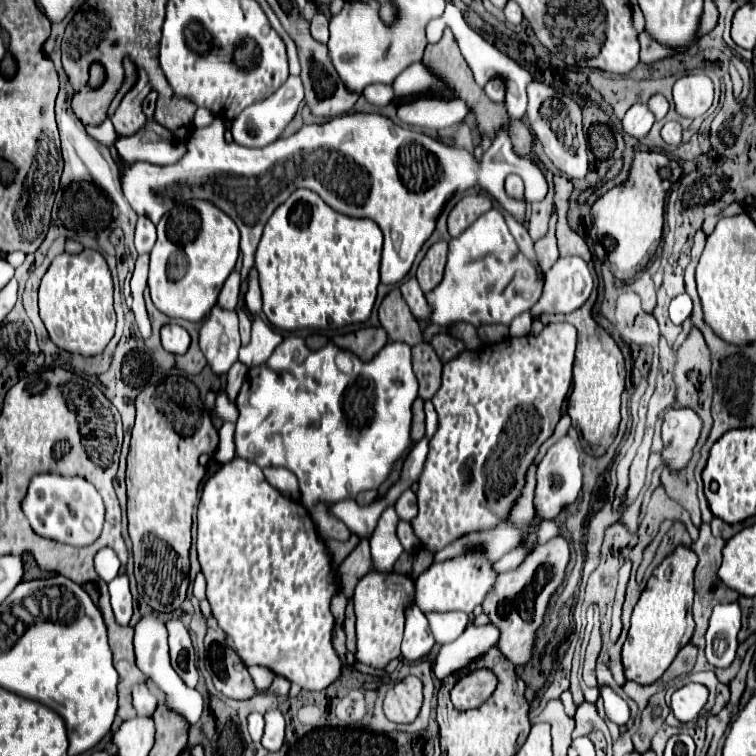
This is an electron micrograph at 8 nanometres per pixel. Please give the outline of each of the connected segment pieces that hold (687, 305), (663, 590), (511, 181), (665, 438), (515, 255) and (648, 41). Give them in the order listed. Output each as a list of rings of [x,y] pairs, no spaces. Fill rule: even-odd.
[[[680,293],[670,301],[670,321],[674,325],[682,325],[682,321],[690,315],[690,311],[692,311],[692,299],[686,293]]]
[[[676,547],[652,573],[640,601],[632,613],[632,627],[622,647],[622,665],[628,681],[650,685],[658,681],[670,667],[676,653],[688,645],[694,621],[692,621],[692,595],[694,595],[694,569],[698,557],[690,547]]]
[[[518,175],[506,177],[506,195],[516,199],[516,201],[524,201],[524,183]]]
[[[668,409],[662,425],[662,459],[666,469],[682,471],[692,459],[692,451],[702,431],[702,419],[694,409]]]
[[[490,209],[482,213],[460,237],[450,241],[444,279],[426,297],[434,309],[430,321],[442,327],[454,321],[466,321],[474,327],[482,327],[494,323],[510,325],[516,315],[524,313],[540,299],[540,293],[542,283],[538,281],[537,271],[518,251],[504,217]]]
[[[642,31],[640,35],[638,35],[638,39],[640,39],[640,59],[642,59],[642,63],[654,63],[654,61],[658,61],[658,59],[666,59],[666,57],[670,57],[670,55],[674,55],[676,53],[676,49],[672,49],[670,45],[662,45],[662,43],[658,43],[656,39],[652,39],[646,31]]]

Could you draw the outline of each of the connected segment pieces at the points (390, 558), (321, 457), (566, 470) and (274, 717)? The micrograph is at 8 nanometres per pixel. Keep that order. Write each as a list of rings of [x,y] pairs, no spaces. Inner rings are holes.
[[[394,506],[388,507],[381,515],[380,521],[370,537],[372,549],[372,569],[378,573],[392,573],[394,563],[402,555],[402,545],[396,537],[396,523],[398,515]]]
[[[300,337],[284,339],[272,353],[272,357],[248,371],[244,389],[238,393],[236,407],[240,411],[236,423],[236,453],[238,457],[252,459],[260,467],[286,467],[300,483],[302,503],[312,509],[318,501],[338,503],[348,497],[356,497],[360,491],[376,489],[376,483],[384,483],[390,475],[394,461],[412,445],[410,419],[412,403],[418,397],[418,381],[412,373],[410,347],[406,343],[390,341],[378,357],[362,363],[352,355],[352,371],[342,373],[336,365],[336,353],[340,349],[334,343],[318,351],[310,351]],[[356,387],[354,393],[350,389]]]
[[[566,435],[560,441],[556,441],[544,459],[538,463],[536,471],[536,493],[534,493],[534,505],[536,513],[540,513],[544,519],[554,519],[564,505],[570,505],[576,501],[580,489],[582,489],[582,471],[580,471],[580,457],[574,441]]]
[[[272,709],[264,713],[264,721],[266,721],[266,727],[262,735],[262,745],[268,751],[278,751],[284,741],[284,717],[278,709]]]

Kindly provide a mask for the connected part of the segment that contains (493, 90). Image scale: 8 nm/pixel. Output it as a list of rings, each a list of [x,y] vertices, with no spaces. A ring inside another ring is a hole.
[[[490,81],[488,83],[488,97],[492,99],[492,101],[496,101],[496,103],[500,103],[500,101],[504,101],[504,83],[496,83],[496,81]]]

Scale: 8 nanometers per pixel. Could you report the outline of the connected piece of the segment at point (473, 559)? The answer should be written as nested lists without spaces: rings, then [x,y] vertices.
[[[466,553],[462,557],[430,565],[416,581],[416,605],[422,613],[448,613],[448,611],[464,611],[472,613],[476,605],[482,603],[488,589],[492,589],[496,581],[496,573],[482,553]]]

